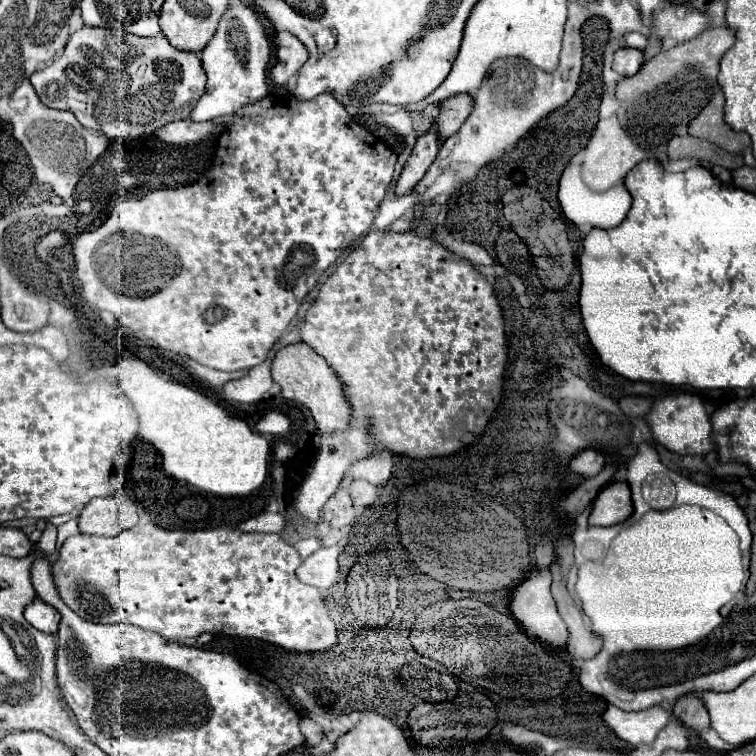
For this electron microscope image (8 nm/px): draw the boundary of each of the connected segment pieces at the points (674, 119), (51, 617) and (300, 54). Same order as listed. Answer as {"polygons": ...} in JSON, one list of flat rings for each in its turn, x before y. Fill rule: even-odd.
{"polygons":[[[727,26,709,28,695,40,669,48,667,52,661,52,655,58,647,60,635,76,627,76,617,84,617,118,623,130,639,148,655,154,673,136,685,132,689,122,719,92,719,60,723,52,733,46,733,40,733,32]],[[35,598,27,608,25,608,25,620,35,626,41,632,47,634,55,634,57,626,59,626,59,612,55,608,51,608,49,604,43,604,39,598]],[[291,32,277,34,275,50,277,50,277,64,273,66,273,82,281,86,289,80,289,76,299,72,299,68,307,62,309,52,305,44]]]}

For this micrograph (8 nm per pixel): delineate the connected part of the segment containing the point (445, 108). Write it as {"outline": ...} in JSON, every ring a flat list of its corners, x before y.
{"outline":[[469,94,451,96,439,104,437,118,435,118,435,124,439,128,439,140,447,140,461,128,461,124,471,112,471,106,473,106,473,100]]}

